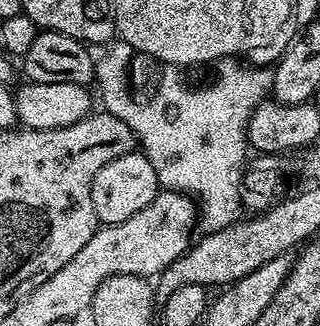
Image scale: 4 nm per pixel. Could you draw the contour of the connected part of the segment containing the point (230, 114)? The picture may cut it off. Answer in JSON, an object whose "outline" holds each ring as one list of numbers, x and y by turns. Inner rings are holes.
{"outline":[[115,40,106,47,103,55,95,58,94,89,97,98,103,101,102,109,121,120,135,134,141,153,153,164,157,180,164,190,180,190,190,194,197,203,197,226,204,235,217,232,226,226,232,226,240,217,239,210,244,209,243,178,245,163,249,158,247,140,247,121,252,112,268,97,271,85,275,82,275,72,268,66,246,66,243,60,232,56,220,58,217,62,219,71,212,82,204,86,190,86,175,68,164,69,159,83,155,86,151,98,142,102,127,91,127,69,131,66,133,51,128,42]]}

